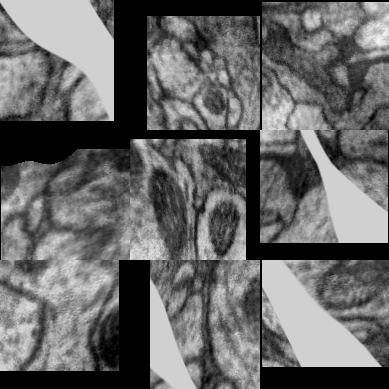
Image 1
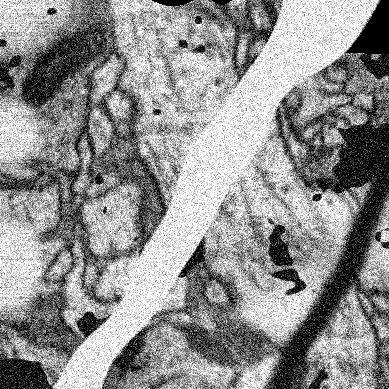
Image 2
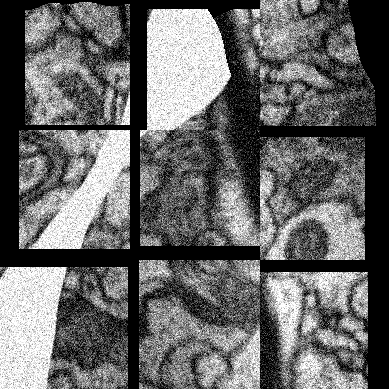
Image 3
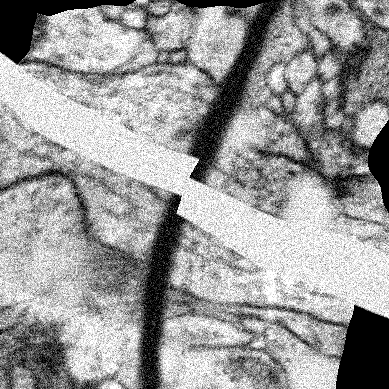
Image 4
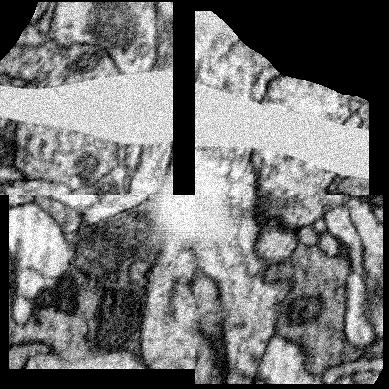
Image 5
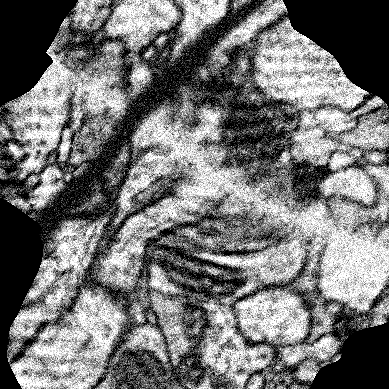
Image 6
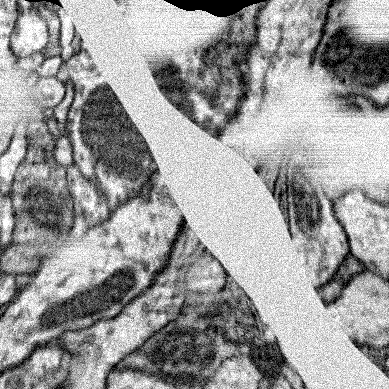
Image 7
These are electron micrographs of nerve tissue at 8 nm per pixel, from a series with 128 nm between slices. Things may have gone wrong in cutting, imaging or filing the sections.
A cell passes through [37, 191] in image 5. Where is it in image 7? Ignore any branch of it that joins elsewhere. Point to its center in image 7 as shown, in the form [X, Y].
[382, 238]

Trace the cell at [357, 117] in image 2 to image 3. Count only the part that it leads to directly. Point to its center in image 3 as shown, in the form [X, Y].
[270, 93]

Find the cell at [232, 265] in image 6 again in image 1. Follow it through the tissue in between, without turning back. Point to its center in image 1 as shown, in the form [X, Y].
[13, 249]

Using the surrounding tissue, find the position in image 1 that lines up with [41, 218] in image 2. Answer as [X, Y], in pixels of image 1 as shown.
[0, 89]

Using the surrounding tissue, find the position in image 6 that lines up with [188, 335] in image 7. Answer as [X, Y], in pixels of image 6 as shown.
[264, 153]

